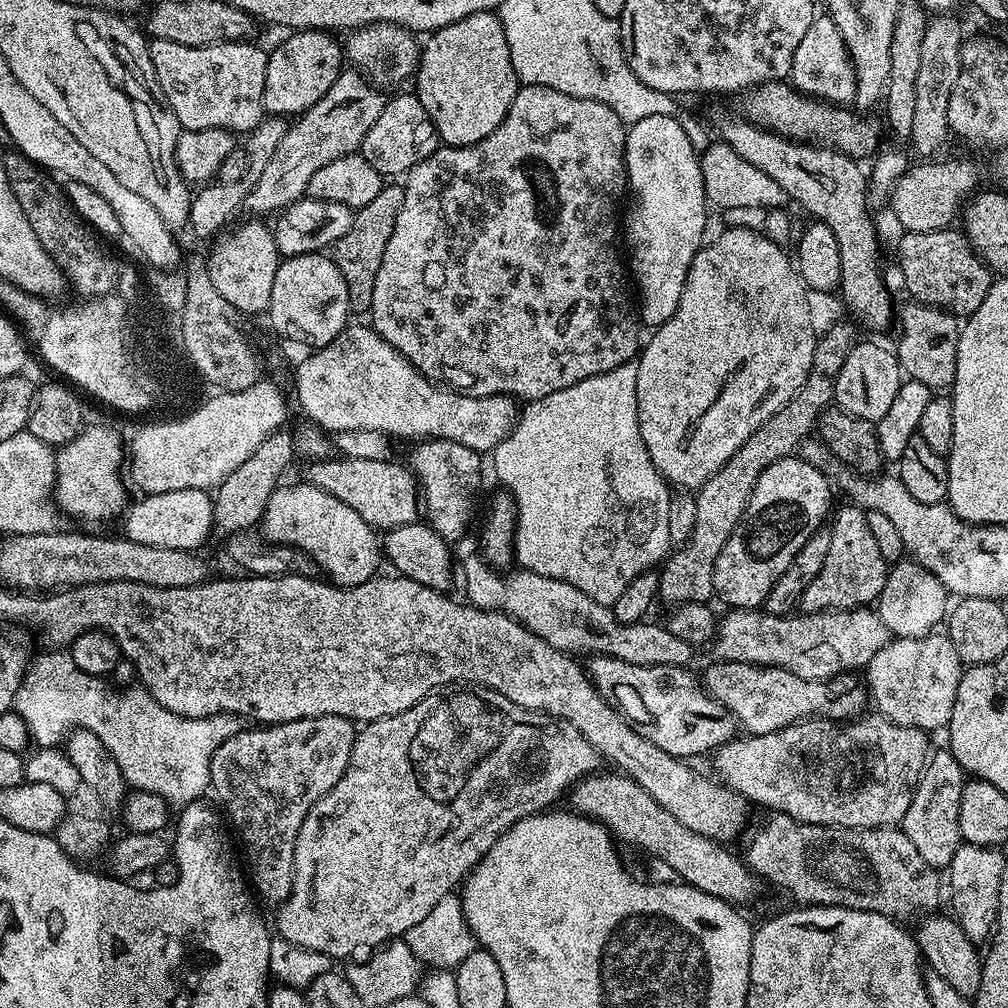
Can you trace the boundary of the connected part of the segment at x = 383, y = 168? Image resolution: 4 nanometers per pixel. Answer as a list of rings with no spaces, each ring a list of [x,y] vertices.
[[[408,94],[396,96],[393,100],[391,97],[385,103],[382,114],[378,114],[374,121],[374,126],[366,130],[366,138],[362,138],[358,154],[366,158],[366,162],[370,162],[370,166],[374,166],[374,170],[378,170],[381,176],[400,178],[418,162],[430,158],[430,154],[434,154],[437,147],[436,127],[430,114],[426,114],[426,106],[422,106],[422,102],[414,94]]]

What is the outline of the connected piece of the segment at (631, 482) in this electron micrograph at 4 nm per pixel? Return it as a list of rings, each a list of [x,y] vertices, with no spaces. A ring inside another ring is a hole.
[[[630,359],[606,374],[586,378],[582,382],[578,382],[574,386],[566,386],[546,398],[531,401],[525,407],[528,409],[525,412],[523,409],[522,415],[517,419],[512,433],[494,449],[490,456],[493,466],[496,467],[497,478],[504,483],[501,485],[515,497],[515,563],[523,571],[542,574],[546,578],[558,578],[562,582],[582,590],[582,594],[594,598],[594,602],[609,606],[618,602],[618,597],[624,593],[626,586],[630,586],[630,582],[634,582],[643,572],[655,569],[669,555],[670,549],[673,547],[669,527],[670,485],[654,466],[654,462],[642,442],[642,434],[638,426],[637,378],[638,363],[635,359]]]

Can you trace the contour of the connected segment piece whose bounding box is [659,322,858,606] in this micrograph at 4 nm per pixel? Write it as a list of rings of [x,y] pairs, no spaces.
[[[852,322],[846,323],[835,323],[817,339],[812,369],[806,382],[796,392],[796,397],[786,406],[782,406],[782,410],[775,412],[762,426],[758,426],[758,430],[754,430],[754,434],[750,434],[750,438],[742,442],[734,458],[730,458],[730,462],[726,462],[726,466],[722,466],[722,470],[718,470],[718,474],[711,476],[695,493],[697,518],[693,532],[684,544],[679,545],[663,561],[659,569],[659,599],[665,600],[668,606],[708,604],[713,599],[716,591],[714,586],[716,559],[732,537],[736,525],[743,518],[762,470],[766,470],[766,466],[774,462],[789,459],[800,445],[817,431],[818,419],[833,403],[838,370],[842,370],[842,362],[846,362],[850,350],[858,342],[857,325]]]

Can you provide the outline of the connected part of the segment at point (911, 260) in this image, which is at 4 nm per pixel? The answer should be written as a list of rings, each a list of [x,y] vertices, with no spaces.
[[[949,226],[933,232],[904,232],[896,252],[900,255],[900,276],[904,279],[904,288],[911,299],[917,304],[928,304],[931,308],[942,308],[951,312],[957,318],[967,318],[978,306],[982,306],[982,298],[990,290],[994,273],[979,256],[972,250],[972,243],[968,241],[963,231]]]

